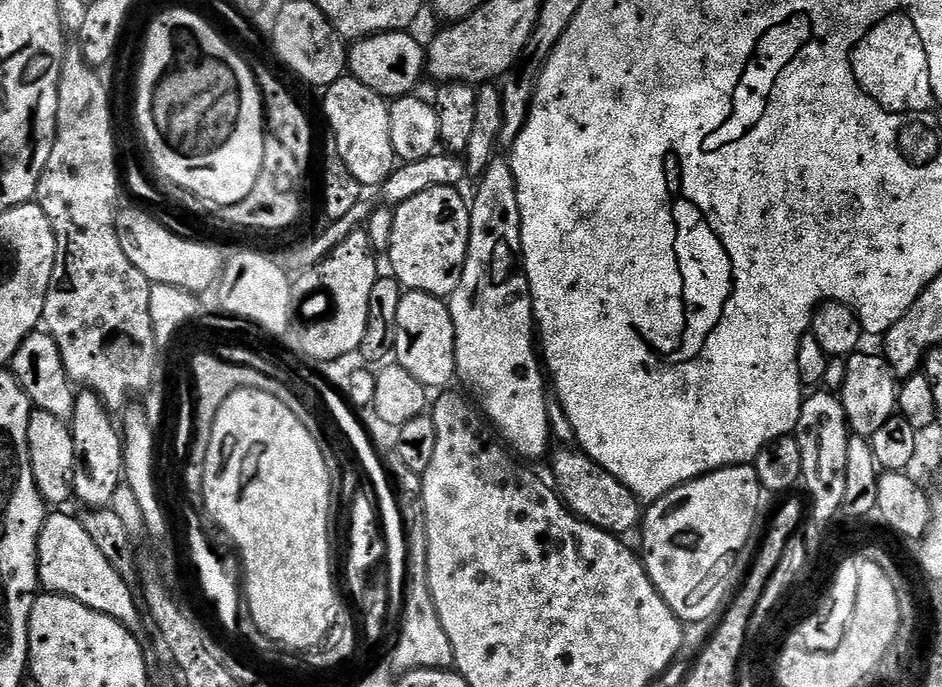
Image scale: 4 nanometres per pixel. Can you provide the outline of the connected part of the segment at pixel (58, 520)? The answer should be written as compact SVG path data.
M56 510L53 511L56 512L53 516L51 513L44 517L44 525L38 538L40 588L53 596L74 598L78 602L82 602L82 606L90 606L90 610L98 610L98 614L106 614L106 618L114 618L114 622L122 625L136 640L147 641L149 625L146 623L145 615L143 618L140 614L142 606L138 601L137 593L136 596L132 593L133 585L128 584L126 578L122 578L122 574L118 574L118 570L114 570L114 566L110 566L109 560L102 555L102 550L98 550L97 544L90 539L90 534L86 534L86 526L82 526L80 516L76 514L71 516L70 513L64 511L68 510Z

